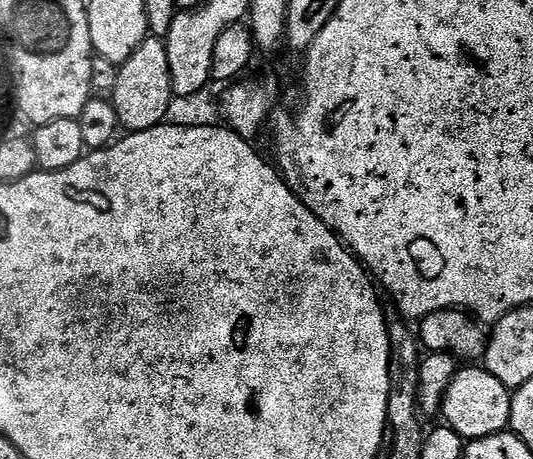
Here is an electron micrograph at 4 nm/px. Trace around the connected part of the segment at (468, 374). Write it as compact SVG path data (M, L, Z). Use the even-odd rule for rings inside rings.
M464 366L446 390L442 420L465 441L481 440L505 431L512 422L512 392L483 366Z

